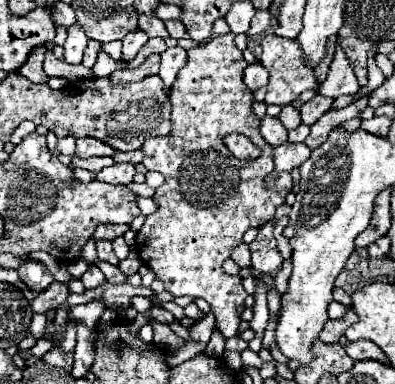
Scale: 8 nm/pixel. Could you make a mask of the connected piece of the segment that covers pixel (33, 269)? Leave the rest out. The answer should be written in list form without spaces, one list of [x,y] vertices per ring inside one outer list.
[[[26,260],[22,262],[18,268],[16,268],[20,280],[32,290],[32,292],[42,292],[46,290],[52,282],[54,282],[54,276],[46,270],[44,264],[36,262],[36,260]]]

